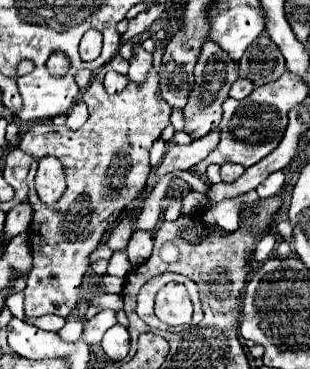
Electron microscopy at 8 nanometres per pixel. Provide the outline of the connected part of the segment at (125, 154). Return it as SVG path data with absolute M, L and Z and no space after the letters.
M117 54L107 66L101 67L98 74L95 74L95 80L91 80L89 88L83 92L83 102L89 106L89 118L79 130L69 130L65 125L56 126L52 122L35 122L21 138L19 148L23 152L27 152L33 160L39 160L45 156L59 158L63 162L63 170L67 176L67 190L53 206L43 204L35 192L33 178L35 178L37 166L31 166L29 176L27 176L29 202L33 206L33 220L29 226L29 246L33 254L33 270L29 272L27 288L23 290L25 316L57 314L57 316L67 318L71 314L71 310L79 302L81 282L91 264L89 254L99 246L105 232L119 220L121 212L127 210L147 186L147 178L151 172L149 150L153 142L159 140L161 132L169 126L171 107L163 99L157 98L159 77L153 68L142 85L129 81L119 96L109 96L103 88L103 76L107 74L106 71L113 70L127 76L128 68L129 62Z

